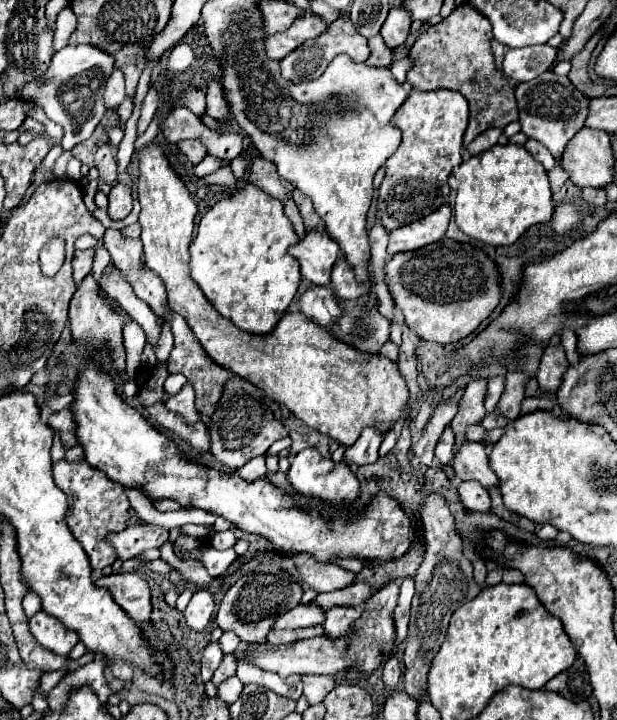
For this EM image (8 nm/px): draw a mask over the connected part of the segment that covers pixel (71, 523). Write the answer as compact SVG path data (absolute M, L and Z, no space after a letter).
M61 459L53 463L53 475L55 475L55 485L67 493L69 511L67 511L65 523L71 529L73 537L83 545L91 561L91 569L103 569L107 565L113 565L113 561L117 559L117 553L113 545L109 545L107 535L123 531L133 517L125 489L119 483L109 481L105 473L101 473L99 469L93 469L85 461Z

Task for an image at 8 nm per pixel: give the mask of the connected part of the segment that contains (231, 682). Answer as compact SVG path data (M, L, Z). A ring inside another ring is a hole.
M229 677L229 679L225 679L225 681L217 687L217 695L219 695L223 701L233 703L233 701L239 697L241 689L243 689L243 683L237 681L237 677Z

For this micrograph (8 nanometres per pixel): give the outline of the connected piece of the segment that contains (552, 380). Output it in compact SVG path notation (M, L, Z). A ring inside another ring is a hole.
M547 345L539 363L539 371L537 371L537 381L543 393L555 395L561 383L563 373L567 371L567 357L561 345Z

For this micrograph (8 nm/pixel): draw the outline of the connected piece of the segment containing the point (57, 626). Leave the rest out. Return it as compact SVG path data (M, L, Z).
M45 611L35 613L29 619L29 627L31 633L35 635L37 643L43 645L45 649L53 651L55 655L69 655L69 651L77 645L79 637L75 631L67 629L61 621L57 621L57 617L47 615Z

